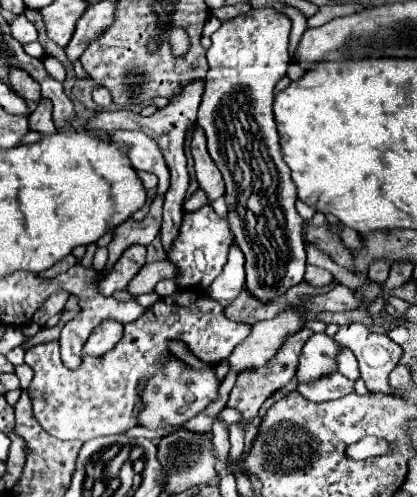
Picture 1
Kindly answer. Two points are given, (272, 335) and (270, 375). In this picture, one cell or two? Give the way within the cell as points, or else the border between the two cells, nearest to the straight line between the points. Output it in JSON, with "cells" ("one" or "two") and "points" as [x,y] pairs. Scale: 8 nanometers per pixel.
{"cells":"two","points":[[238,374],[242,374],[248,369],[263,368],[269,360],[272,360],[272,357],[276,356],[284,341],[294,333],[300,332],[303,328]]}

